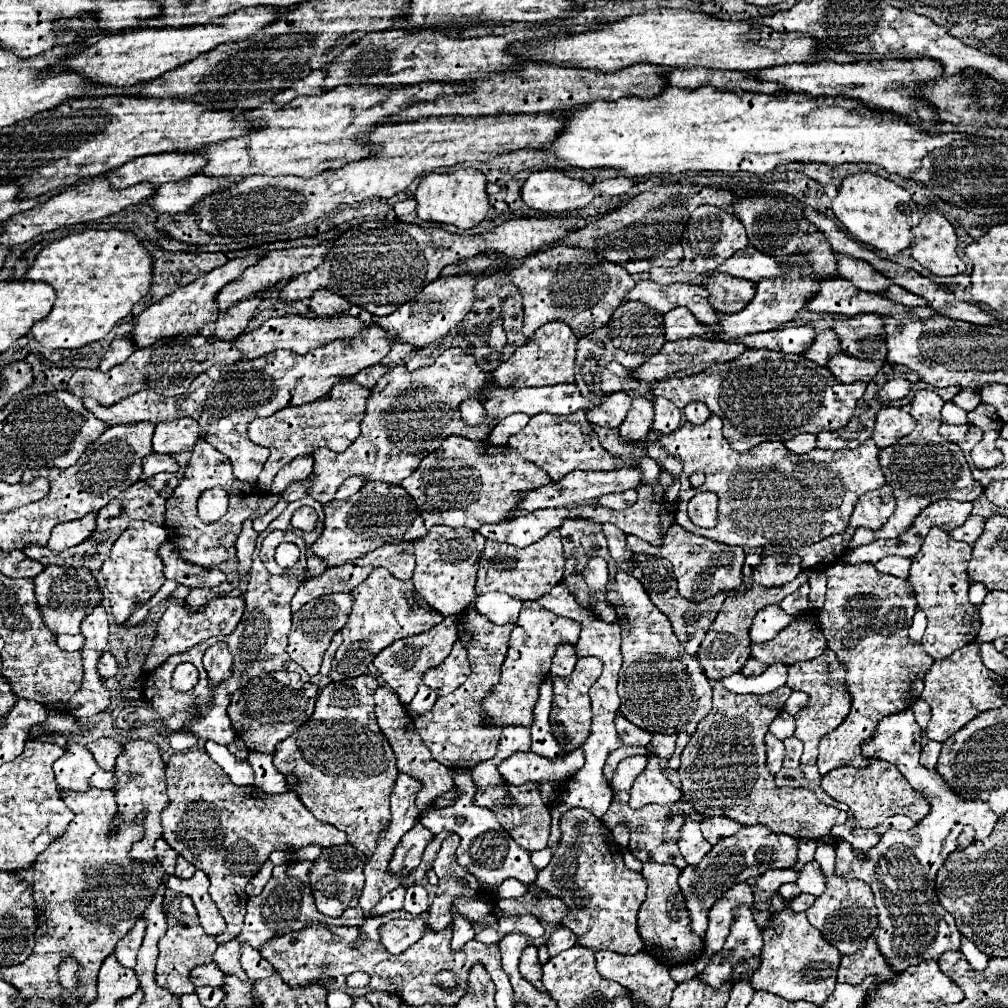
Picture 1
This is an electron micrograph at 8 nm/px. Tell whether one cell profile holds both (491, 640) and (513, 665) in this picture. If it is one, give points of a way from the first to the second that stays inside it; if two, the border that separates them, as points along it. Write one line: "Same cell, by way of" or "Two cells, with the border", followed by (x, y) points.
Two cells, with the border (500, 728), (486, 726), (485, 712), (482, 710), (481, 701), (488, 696), (490, 690), (499, 682), (500, 668), (506, 659), (513, 625)

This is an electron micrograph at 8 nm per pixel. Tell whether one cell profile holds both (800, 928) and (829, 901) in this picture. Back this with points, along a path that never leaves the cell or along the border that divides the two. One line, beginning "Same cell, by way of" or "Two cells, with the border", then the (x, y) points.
Two cells, with the border (805, 912), (810, 924), (817, 928), (822, 938), (832, 944), (841, 955)

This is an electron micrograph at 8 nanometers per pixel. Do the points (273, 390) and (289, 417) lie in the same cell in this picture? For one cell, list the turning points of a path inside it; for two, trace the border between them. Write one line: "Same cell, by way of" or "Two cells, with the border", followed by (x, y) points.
Two cells, with the border (249, 427), (250, 422), (253, 422), (255, 419), (273, 416), (284, 408), (303, 406), (323, 397)

